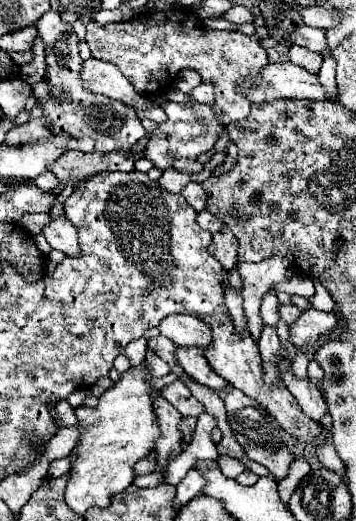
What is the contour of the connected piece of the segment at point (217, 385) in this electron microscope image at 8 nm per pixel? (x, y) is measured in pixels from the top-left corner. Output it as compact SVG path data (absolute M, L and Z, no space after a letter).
M177 349L177 363L199 383L207 385L213 391L221 391L227 387L227 381L217 375L205 357L203 349Z

